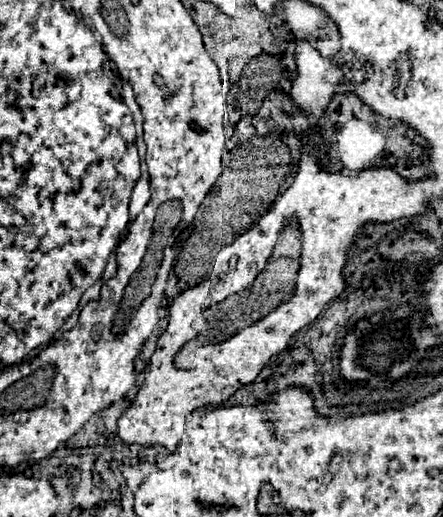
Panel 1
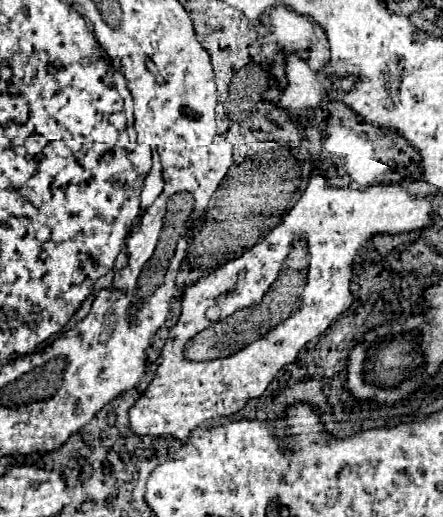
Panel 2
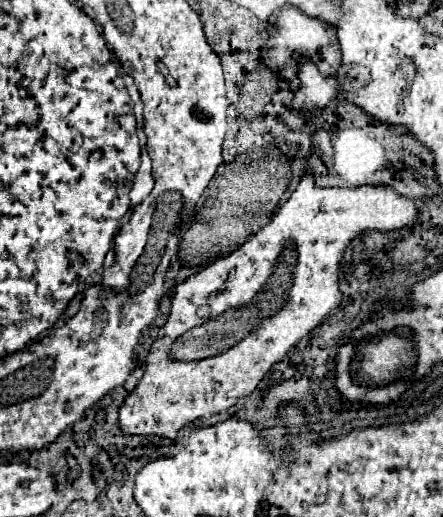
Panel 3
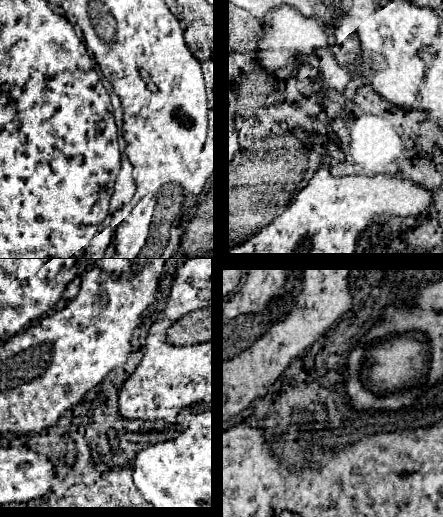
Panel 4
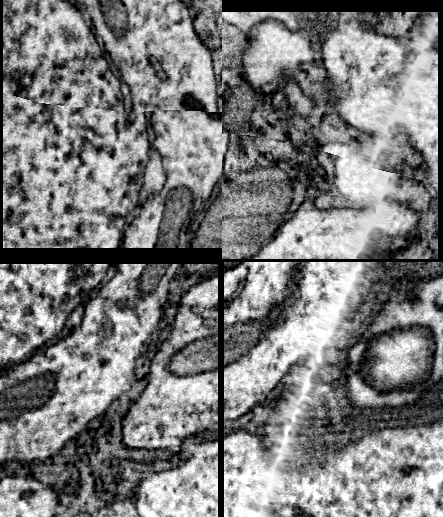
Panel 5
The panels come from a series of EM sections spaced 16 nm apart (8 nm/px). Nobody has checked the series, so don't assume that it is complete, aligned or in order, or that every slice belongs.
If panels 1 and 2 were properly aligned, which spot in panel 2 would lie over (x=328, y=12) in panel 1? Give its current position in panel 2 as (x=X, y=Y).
(x=316, y=21)

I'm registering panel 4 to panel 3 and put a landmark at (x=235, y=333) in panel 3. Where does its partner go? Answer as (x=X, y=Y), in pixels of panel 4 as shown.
(x=247, y=337)

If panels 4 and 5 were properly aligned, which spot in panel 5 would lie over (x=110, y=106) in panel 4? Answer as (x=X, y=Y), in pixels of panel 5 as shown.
(x=120, y=94)

